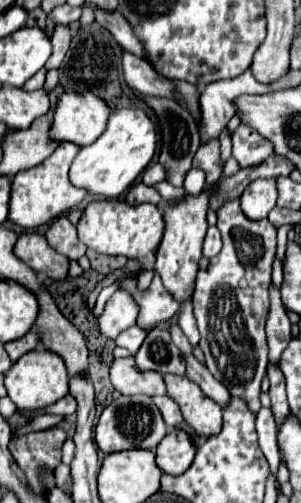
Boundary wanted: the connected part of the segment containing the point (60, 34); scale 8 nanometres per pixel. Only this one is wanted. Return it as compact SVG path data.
M55 24L55 30L51 34L51 44L53 44L53 54L51 58L47 60L45 68L51 70L51 68L59 68L63 58L65 58L65 52L69 50L69 42L71 42L71 32L69 32L69 26L59 26Z

